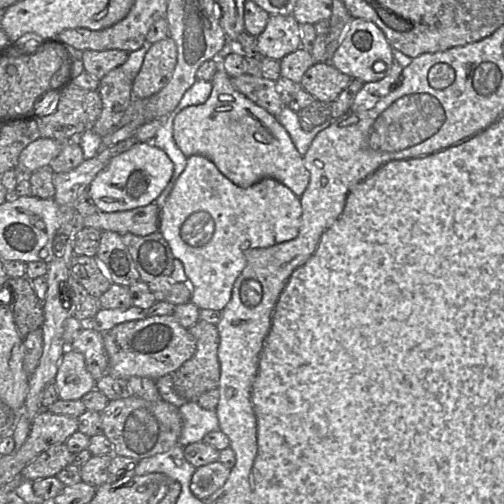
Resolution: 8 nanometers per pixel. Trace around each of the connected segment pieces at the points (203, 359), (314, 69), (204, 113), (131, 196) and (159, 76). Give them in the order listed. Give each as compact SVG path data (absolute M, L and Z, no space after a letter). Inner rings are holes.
M198 321L188 331L196 341L194 355L172 373L174 391L188 402L217 389L220 380L218 346L220 337L215 325Z
M315 63L303 75L301 87L316 100L331 103L348 86L351 77L329 63Z
M216 59L218 63L218 70L216 71L213 79L212 79L212 91L207 99L207 101L203 104L196 105L196 106L189 106L181 110L173 120L173 138L177 145L177 147L181 150L181 152L188 158L194 155L201 155L208 158L210 161L214 163L214 165L218 168L218 170L233 184L240 188L248 188L257 182L261 181L265 178L271 178L277 180L278 182L285 185L289 188L295 196L300 198L300 196L306 190L309 184L309 172L305 168L303 163L303 156L297 151L294 143L292 142L290 135L288 134L287 130L276 120L276 118L267 112L265 109L261 108L260 106L256 105L250 99L248 99L245 95L238 92L231 83L231 78L227 75L224 69L219 65L219 59Z
M140 142L115 156L89 185L89 194L100 212L133 210L153 203L172 178L174 165L164 151L151 143Z
M171 37L152 44L133 80L133 97L148 99L170 80L177 63L177 47Z

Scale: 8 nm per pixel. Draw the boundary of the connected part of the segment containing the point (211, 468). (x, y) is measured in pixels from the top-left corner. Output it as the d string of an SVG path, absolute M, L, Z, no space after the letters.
M218 461L196 468L190 490L197 499L203 501L225 484L229 474L230 469Z

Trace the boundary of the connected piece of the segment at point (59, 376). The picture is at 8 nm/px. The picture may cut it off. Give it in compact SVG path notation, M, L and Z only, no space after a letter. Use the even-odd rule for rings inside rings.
M66 350L55 377L60 400L80 400L96 387L96 380L86 368L84 356L74 350Z

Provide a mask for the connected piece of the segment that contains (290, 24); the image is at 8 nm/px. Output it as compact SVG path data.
M270 15L264 31L256 39L262 57L280 61L301 48L301 25L292 15Z

